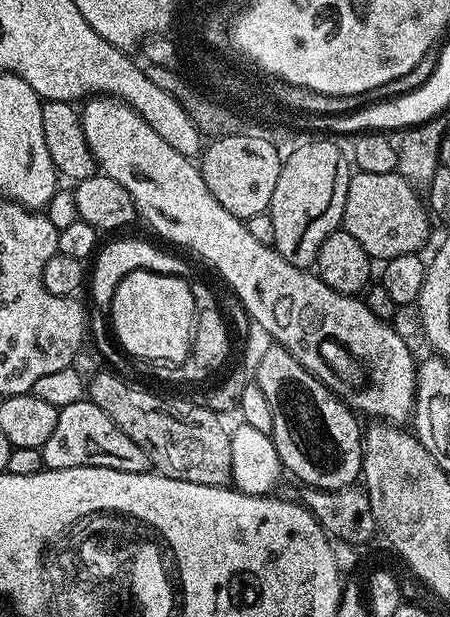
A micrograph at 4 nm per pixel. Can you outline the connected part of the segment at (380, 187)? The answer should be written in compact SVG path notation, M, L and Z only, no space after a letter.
M356 172L349 179L342 228L350 234L350 238L357 240L358 246L362 246L362 250L366 250L366 254L373 261L383 262L390 258L398 258L402 254L419 253L420 247L428 240L428 220L430 221L430 212L425 201L421 199L416 189L410 187L396 172L390 174Z

